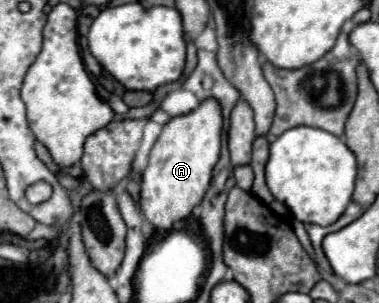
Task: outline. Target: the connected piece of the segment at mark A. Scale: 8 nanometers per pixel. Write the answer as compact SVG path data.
M214 99L202 101L192 113L174 117L164 125L150 151L148 167L142 173L138 203L156 231L170 231L174 223L190 217L192 209L202 201L212 179L212 169L220 157L220 133L222 113Z

